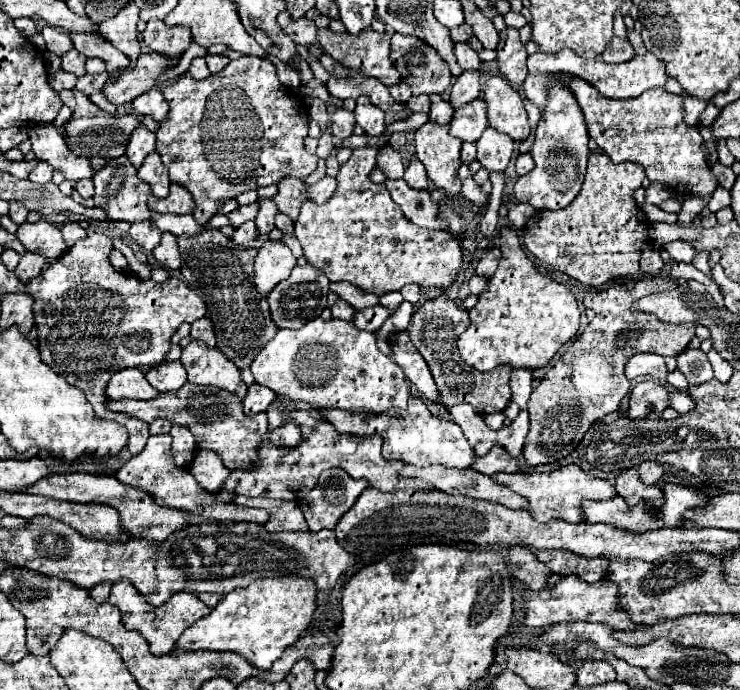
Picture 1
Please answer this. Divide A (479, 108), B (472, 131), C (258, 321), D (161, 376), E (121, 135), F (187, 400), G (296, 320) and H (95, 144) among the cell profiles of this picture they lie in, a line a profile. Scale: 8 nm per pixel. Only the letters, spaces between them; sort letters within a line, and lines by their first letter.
A B
C
D
E H
F
G

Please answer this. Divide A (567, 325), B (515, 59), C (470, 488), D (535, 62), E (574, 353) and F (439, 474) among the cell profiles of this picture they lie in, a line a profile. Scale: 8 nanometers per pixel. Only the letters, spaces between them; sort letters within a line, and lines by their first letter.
A
B
C F
D
E

